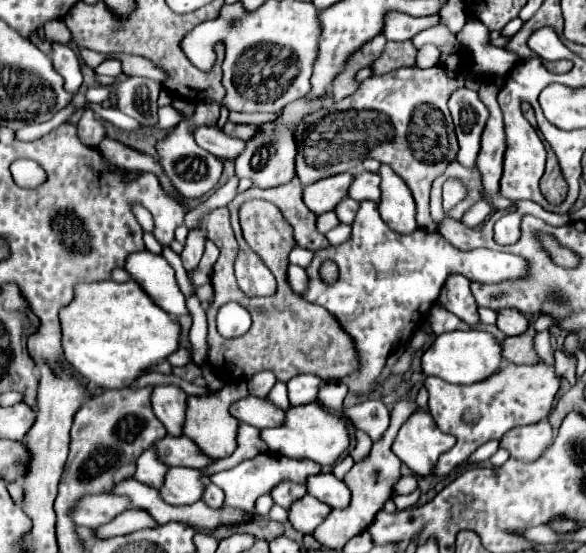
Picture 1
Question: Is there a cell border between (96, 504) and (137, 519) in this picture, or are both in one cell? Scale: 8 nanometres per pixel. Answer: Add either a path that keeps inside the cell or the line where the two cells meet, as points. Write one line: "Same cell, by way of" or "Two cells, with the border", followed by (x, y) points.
Two cells, with the border (94, 530), (109, 523), (114, 517), (117, 517), (124, 511), (129, 510)

